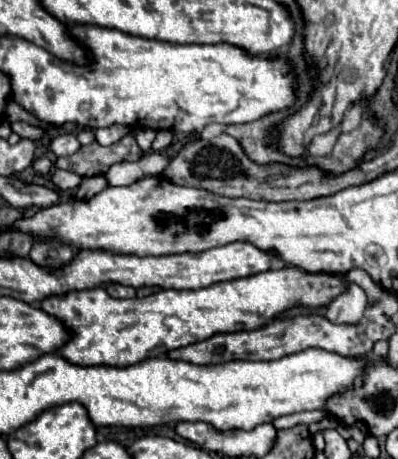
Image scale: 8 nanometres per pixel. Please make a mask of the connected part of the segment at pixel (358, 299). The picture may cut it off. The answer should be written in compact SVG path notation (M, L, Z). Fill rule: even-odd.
M346 283L346 291L342 295L338 295L326 311L326 317L332 323L348 323L354 325L360 321L364 309L366 309L366 293L356 285L356 283Z

